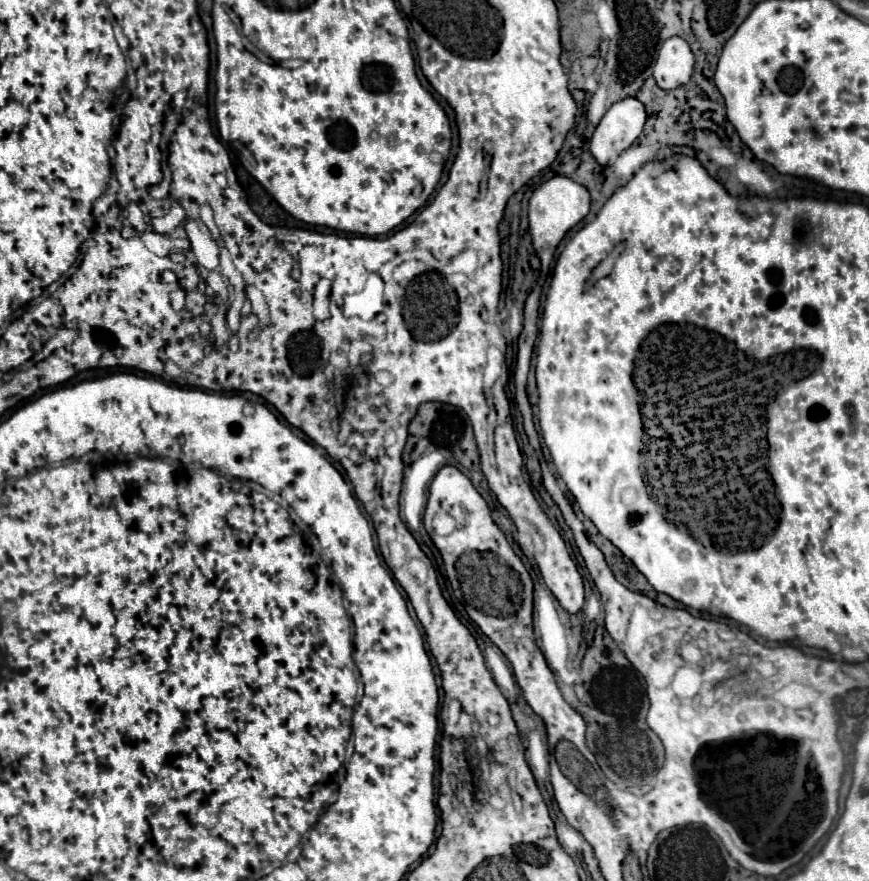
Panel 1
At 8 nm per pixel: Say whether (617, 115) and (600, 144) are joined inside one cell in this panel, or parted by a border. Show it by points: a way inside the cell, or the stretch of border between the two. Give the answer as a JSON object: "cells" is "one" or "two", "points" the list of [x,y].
{"cells":"one","points":[[613,130]]}

